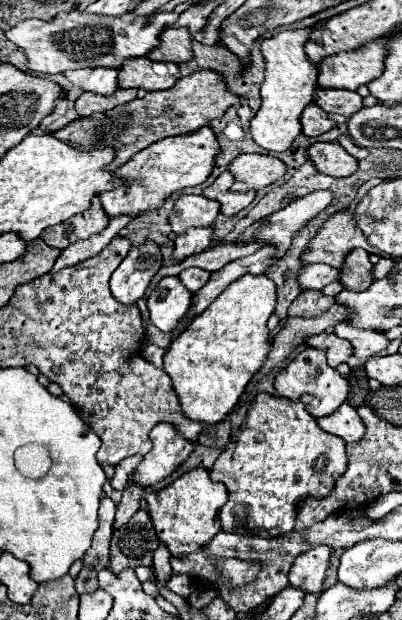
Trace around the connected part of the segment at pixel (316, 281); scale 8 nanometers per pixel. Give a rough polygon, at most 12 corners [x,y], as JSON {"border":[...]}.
{"border":[[308,264],[302,290],[322,290],[340,280],[340,268]]}

